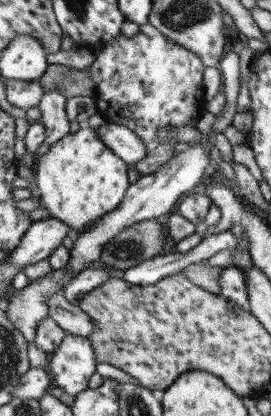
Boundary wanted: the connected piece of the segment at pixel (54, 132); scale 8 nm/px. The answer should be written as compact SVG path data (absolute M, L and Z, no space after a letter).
M51 89L43 95L38 108L42 112L42 121L47 125L47 140L36 151L37 160L49 151L53 143L59 141L74 129L74 124L67 117L66 104L68 98L61 89Z

